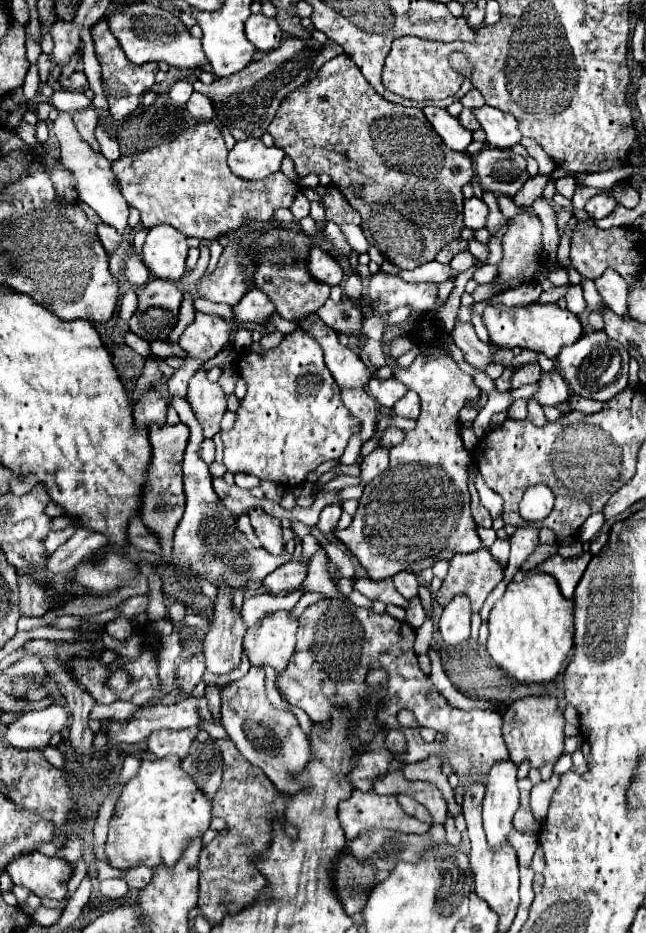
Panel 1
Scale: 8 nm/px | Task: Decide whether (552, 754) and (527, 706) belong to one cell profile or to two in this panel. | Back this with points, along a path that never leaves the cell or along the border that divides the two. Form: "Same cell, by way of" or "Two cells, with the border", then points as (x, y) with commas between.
Same cell, by way of (553, 752)

